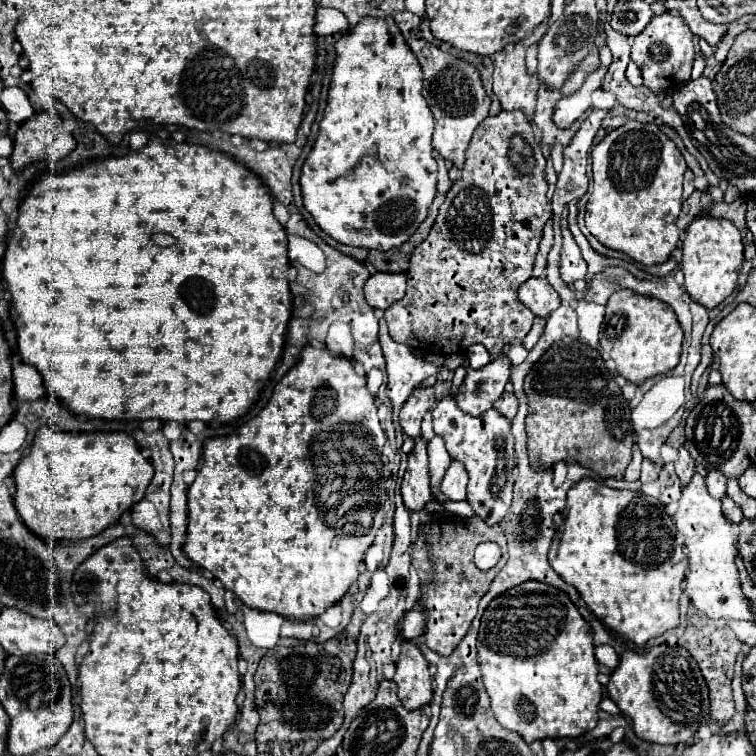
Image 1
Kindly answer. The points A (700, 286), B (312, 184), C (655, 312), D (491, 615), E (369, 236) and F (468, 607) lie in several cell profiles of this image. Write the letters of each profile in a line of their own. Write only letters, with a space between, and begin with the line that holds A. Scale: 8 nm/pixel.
A
B E
C
D
F

